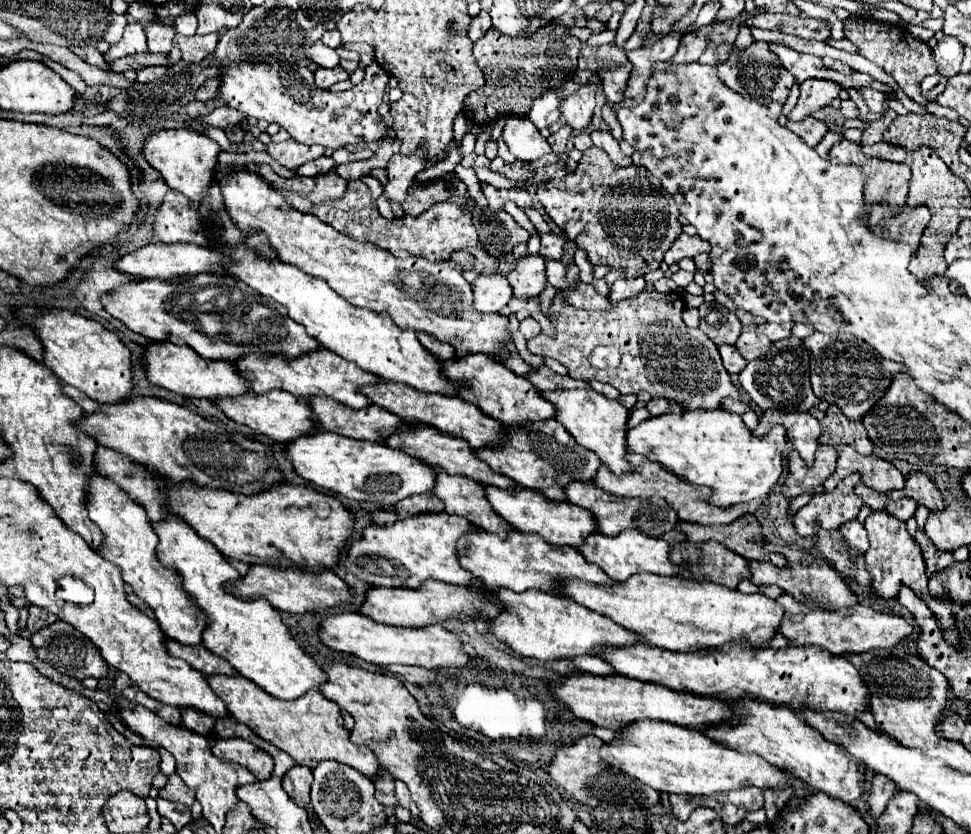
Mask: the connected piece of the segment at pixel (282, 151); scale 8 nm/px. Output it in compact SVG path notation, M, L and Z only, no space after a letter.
M288 139L284 143L268 143L266 151L282 167L292 169L292 171L298 169L300 165L304 165L308 161L314 161L314 159L324 155L322 145L302 145L302 143L296 143L294 139Z

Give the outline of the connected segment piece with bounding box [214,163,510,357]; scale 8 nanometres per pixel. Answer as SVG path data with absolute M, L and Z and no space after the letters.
M216 163L214 181L222 189L226 213L244 237L266 233L268 245L276 251L278 259L296 265L308 275L324 279L350 305L386 313L402 329L422 331L438 341L450 343L456 347L458 357L468 353L508 357L508 351L502 345L502 339L510 337L508 317L478 313L472 303L472 287L462 277L460 267L454 267L452 261L430 263L420 257L398 259L372 243L358 243L322 223L316 215L290 207L278 191L256 173L248 171L246 165Z

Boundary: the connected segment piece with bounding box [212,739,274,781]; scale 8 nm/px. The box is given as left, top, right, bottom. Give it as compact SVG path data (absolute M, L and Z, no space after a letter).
M216 739L212 751L222 761L234 761L234 763L250 769L250 773L260 781L272 777L272 769L274 769L272 757L266 751L252 745L250 741L244 741L244 739Z

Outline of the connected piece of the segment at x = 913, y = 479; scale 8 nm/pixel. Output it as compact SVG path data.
M910 473L910 477L906 479L906 487L902 491L890 491L888 497L894 501L898 501L902 497L910 497L918 505L924 505L928 511L942 511L944 509L944 501L942 501L940 491L922 473Z

